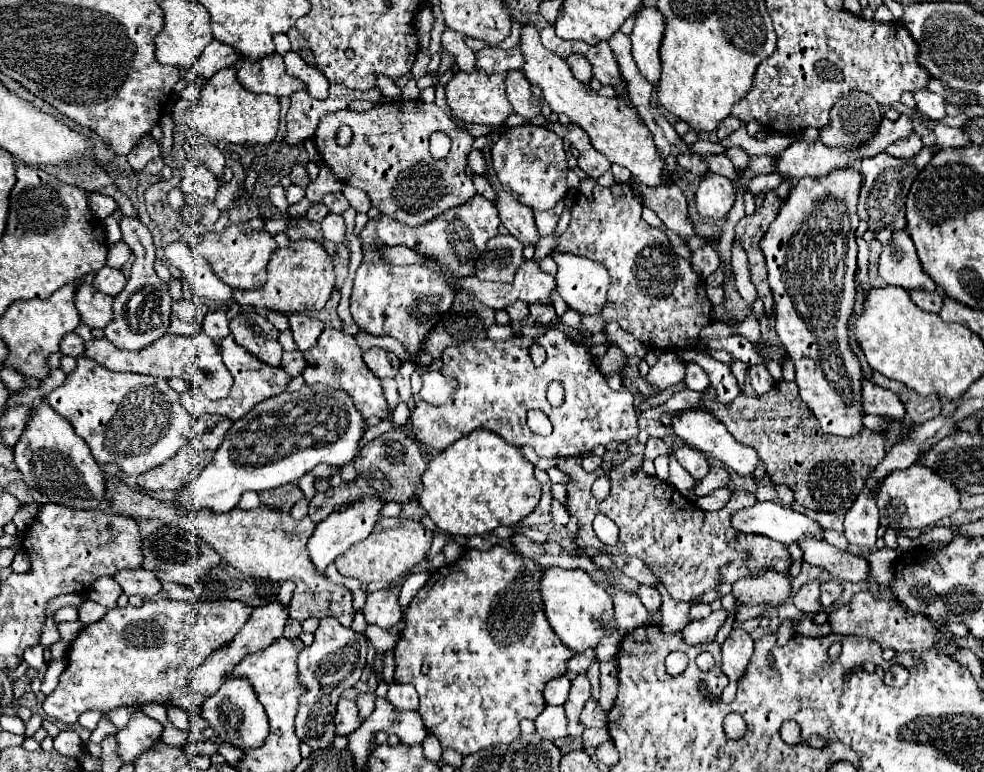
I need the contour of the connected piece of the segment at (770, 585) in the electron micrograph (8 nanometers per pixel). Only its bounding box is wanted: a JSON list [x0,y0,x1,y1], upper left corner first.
[732,569,792,607]

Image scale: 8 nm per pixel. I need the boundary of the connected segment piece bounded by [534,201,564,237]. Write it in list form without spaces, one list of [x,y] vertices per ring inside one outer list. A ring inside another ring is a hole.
[[[560,201],[560,205],[556,205],[554,209],[550,209],[550,211],[546,211],[546,213],[536,213],[536,211],[534,211],[536,227],[538,227],[538,233],[540,233],[542,237],[554,233],[554,229],[556,229],[556,225],[558,225],[558,219],[560,219],[562,211],[564,211],[564,203],[562,203],[562,201]]]

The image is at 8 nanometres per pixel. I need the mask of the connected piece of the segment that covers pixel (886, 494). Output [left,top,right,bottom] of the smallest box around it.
[876,463,960,529]

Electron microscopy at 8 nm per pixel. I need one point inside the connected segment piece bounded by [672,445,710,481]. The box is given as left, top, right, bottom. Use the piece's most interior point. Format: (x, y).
(694, 462)

